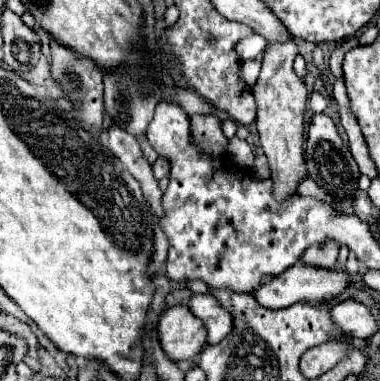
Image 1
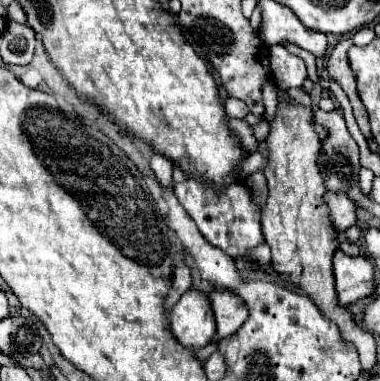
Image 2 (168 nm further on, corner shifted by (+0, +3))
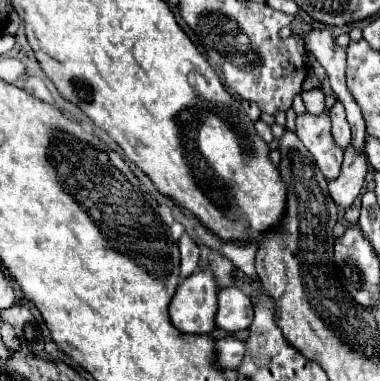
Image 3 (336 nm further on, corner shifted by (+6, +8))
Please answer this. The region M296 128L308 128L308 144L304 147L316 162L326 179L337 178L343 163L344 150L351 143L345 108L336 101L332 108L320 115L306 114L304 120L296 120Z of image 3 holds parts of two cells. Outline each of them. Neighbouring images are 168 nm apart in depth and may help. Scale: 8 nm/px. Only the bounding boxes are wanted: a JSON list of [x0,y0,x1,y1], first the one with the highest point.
[[329,101,351,151],[296,110,344,179]]

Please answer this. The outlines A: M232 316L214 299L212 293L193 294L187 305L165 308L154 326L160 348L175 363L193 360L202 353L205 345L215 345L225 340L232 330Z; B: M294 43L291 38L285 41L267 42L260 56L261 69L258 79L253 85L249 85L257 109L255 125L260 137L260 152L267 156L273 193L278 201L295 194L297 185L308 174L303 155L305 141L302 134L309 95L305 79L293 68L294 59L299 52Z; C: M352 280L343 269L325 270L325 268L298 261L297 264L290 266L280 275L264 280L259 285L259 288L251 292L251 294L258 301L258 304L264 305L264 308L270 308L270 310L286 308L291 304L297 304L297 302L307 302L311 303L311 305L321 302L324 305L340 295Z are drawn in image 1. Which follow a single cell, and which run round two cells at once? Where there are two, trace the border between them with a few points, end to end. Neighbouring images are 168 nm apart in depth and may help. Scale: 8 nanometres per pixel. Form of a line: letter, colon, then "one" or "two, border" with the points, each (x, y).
A: two, border (187, 305), (186, 307), (189, 311), (203, 324), (207, 344)
B: one
C: one

